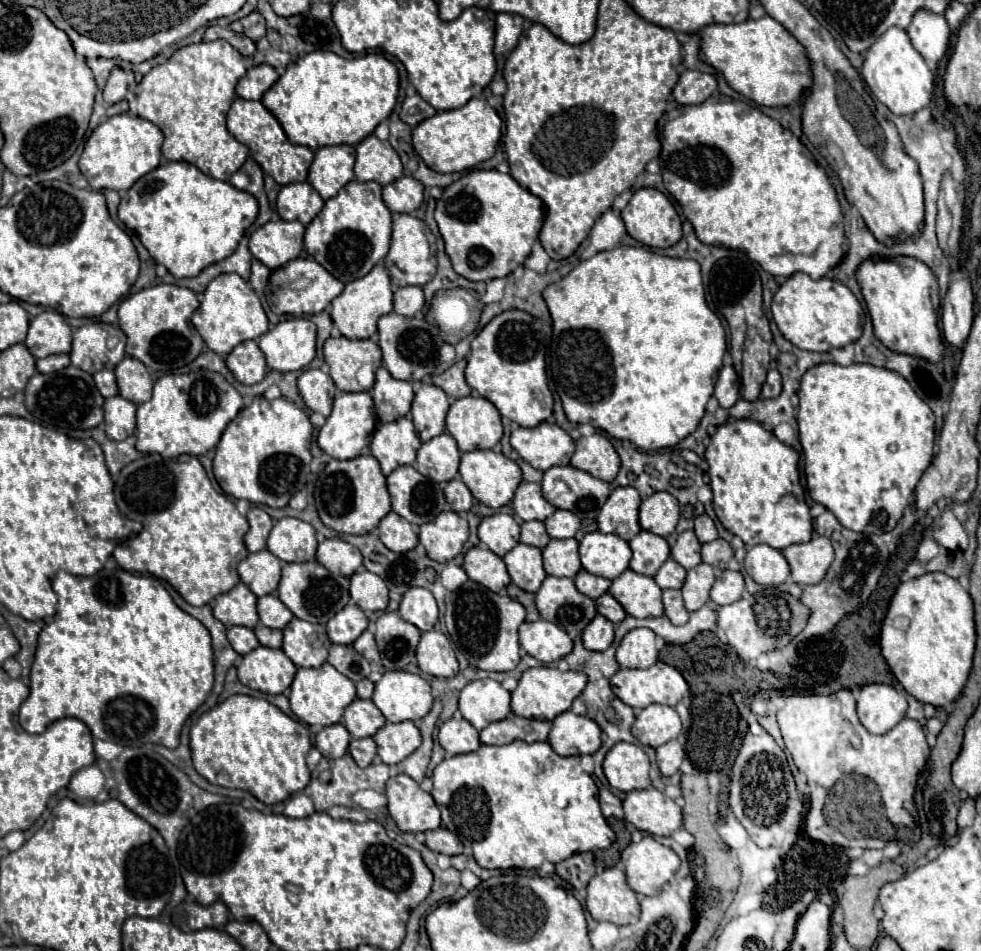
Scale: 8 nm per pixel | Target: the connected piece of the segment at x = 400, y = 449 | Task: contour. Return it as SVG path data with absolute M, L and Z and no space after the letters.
M399 418L391 424L381 424L371 440L371 454L379 460L381 470L389 476L403 464L413 464L421 440L409 418Z

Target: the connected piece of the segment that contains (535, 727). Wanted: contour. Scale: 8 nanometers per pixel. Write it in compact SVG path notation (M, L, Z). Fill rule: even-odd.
M511 714L509 718L501 722L493 722L485 730L481 730L481 742L495 746L509 744L513 740L539 742L539 740L547 740L549 730L551 730L551 722L547 720L527 720Z

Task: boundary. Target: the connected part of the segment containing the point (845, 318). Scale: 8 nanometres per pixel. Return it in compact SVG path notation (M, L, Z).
M801 272L789 276L779 286L771 312L781 334L801 350L829 352L833 348L845 348L863 334L863 308L859 300L847 286L829 278L811 280Z

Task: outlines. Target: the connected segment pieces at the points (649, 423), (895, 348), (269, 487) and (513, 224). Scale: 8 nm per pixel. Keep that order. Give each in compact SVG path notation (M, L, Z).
M622 245L613 250L599 252L593 258L579 262L579 266L573 268L565 278L561 278L555 284L549 284L543 292L543 298L545 298L551 318L553 318L553 348L551 348L551 360L549 360L551 378L553 378L557 394L561 396L563 410L565 410L569 422L573 422L573 424L587 422L599 430L605 430L613 438L631 440L638 449L645 450L645 452L675 446L685 436L695 432L695 428L699 426L699 422L705 414L705 406L707 406L709 398L713 396L715 380L723 366L723 354L727 350L725 328L723 328L721 320L717 318L717 314L711 312L711 308L705 302L701 268L699 268L699 264L695 264L695 260L661 256L646 246Z
M871 258L865 260L859 270L857 270L857 282L861 286L861 292L867 302L867 310L873 320L873 330L875 336L891 348L891 352L907 352L909 356L919 356L931 362L941 362L943 360L943 340L941 332L937 326L937 310L939 310L939 296L937 296L937 278L935 274L919 260L909 260L907 266L901 266L899 260L881 260L881 258Z
M257 396L223 432L213 458L215 480L225 494L237 500L245 498L255 504L285 508L289 498L307 482L311 438L313 426L301 408L285 398L267 400Z
M471 170L443 190L435 208L435 220L445 240L447 256L451 258L455 272L467 280L509 276L531 254L543 218L543 202L521 188L511 174L501 174L497 170Z

